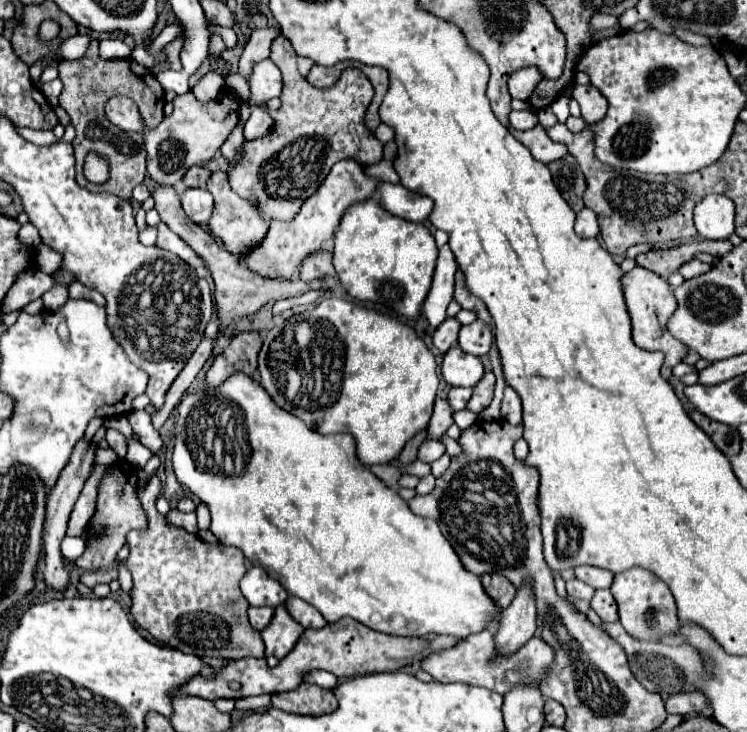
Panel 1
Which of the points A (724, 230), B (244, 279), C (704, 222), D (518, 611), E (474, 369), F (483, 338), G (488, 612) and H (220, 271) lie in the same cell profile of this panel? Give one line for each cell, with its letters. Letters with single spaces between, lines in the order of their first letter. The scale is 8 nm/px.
A C
B H
D
E
F
G

